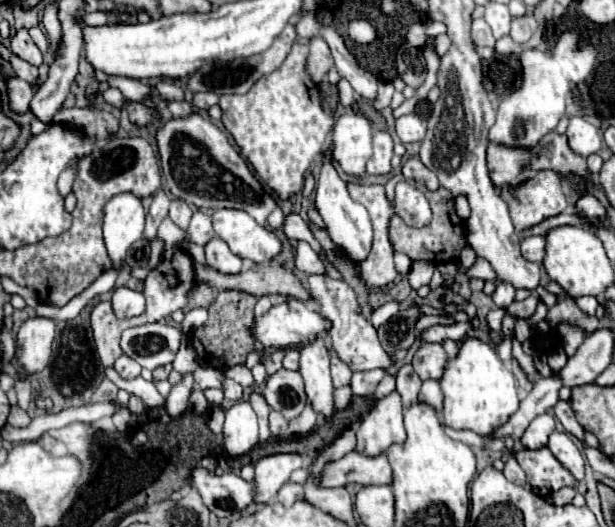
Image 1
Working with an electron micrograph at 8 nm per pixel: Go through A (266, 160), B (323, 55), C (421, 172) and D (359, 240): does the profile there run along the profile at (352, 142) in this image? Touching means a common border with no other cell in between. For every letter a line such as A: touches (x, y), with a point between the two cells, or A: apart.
A: touches (334, 123)
B: apart
C: apart
D: touches (332, 151)

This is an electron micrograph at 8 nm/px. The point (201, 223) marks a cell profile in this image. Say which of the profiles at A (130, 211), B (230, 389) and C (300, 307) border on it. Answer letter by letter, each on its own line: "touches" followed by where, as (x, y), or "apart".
A: apart
B: apart
C: apart

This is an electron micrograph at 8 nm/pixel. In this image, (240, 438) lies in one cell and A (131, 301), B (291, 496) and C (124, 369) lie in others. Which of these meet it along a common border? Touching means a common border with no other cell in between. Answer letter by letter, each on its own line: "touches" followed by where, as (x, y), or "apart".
A: apart
B: apart
C: apart

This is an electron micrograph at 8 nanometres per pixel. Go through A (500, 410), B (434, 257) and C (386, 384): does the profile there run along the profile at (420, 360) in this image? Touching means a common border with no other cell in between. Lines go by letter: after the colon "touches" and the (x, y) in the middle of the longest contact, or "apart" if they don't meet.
A: touches (444, 370)
B: apart
C: apart

